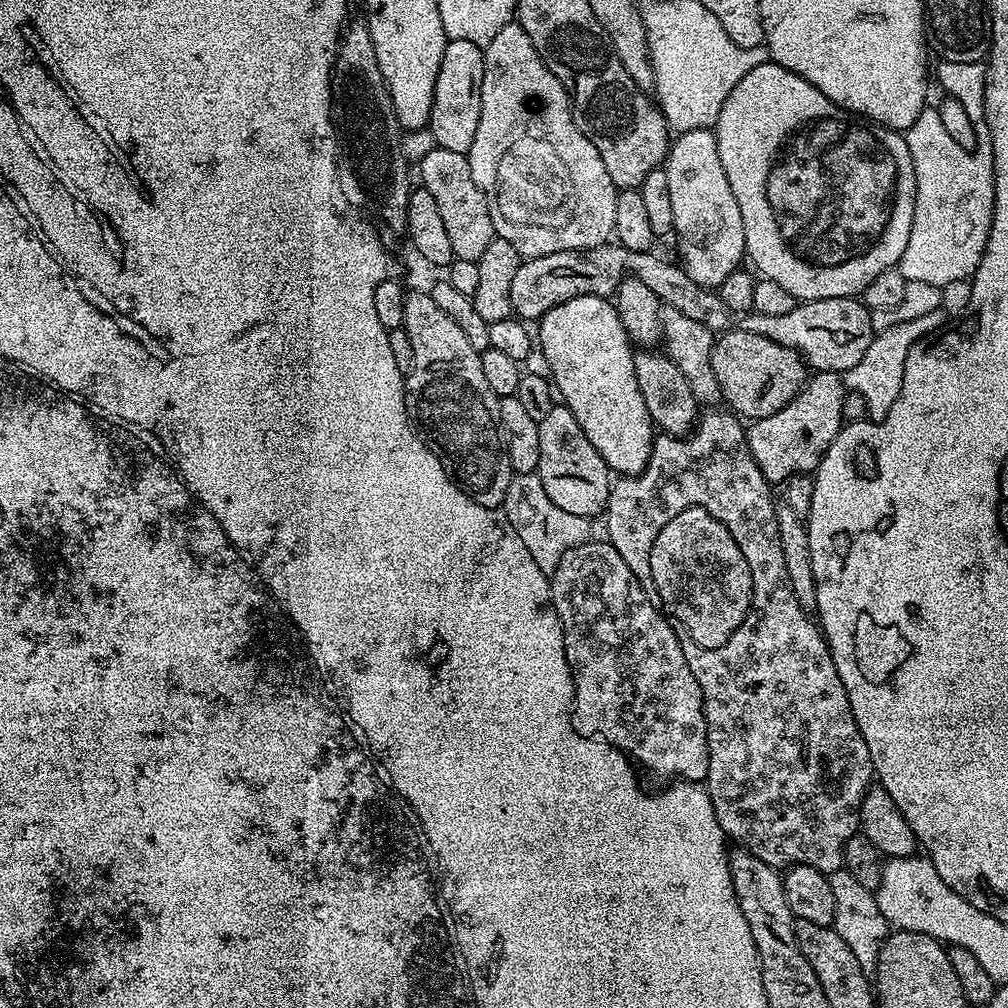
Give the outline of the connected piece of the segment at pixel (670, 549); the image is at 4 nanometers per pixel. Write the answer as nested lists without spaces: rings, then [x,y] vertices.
[[[688,507],[666,522],[651,547],[650,570],[663,611],[687,629],[685,635],[692,643],[704,649],[717,649],[724,645],[751,608],[753,576],[749,563],[733,535],[702,507]]]

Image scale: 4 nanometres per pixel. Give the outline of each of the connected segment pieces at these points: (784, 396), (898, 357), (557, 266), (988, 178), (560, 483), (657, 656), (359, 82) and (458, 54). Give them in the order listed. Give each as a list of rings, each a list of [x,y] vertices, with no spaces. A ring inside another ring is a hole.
[[[739,326],[721,336],[724,337],[721,340],[719,337],[712,345],[712,369],[714,378],[718,378],[723,403],[735,415],[749,421],[766,418],[782,410],[782,406],[800,393],[806,383],[806,361],[799,352],[770,342],[770,338],[762,338],[762,334],[746,332]]]
[[[937,310],[922,318],[914,318],[910,322],[898,322],[898,326],[890,326],[886,330],[876,332],[870,346],[866,346],[866,354],[862,354],[862,362],[848,372],[843,373],[844,387],[849,393],[857,392],[868,407],[866,413],[869,421],[885,420],[890,414],[890,406],[898,402],[898,394],[902,390],[902,374],[906,370],[906,354],[919,340],[931,337],[941,331],[946,317],[943,311]]]
[[[609,242],[593,248],[562,250],[558,254],[525,259],[514,274],[514,282],[510,282],[510,302],[513,313],[525,322],[536,322],[550,310],[554,310],[554,306],[562,302],[570,302],[570,298],[615,297],[618,286],[627,274],[636,276],[638,282],[643,282],[650,290],[654,290],[654,294],[658,294],[661,305],[682,310],[686,318],[694,318],[694,322],[702,322],[702,326],[707,328],[727,329],[730,316],[720,300],[719,291],[694,282],[694,278],[690,278],[679,263],[671,264],[670,261],[656,255],[655,251],[631,252],[621,244]]]
[[[913,124],[906,129],[906,139],[910,158],[915,162],[916,197],[914,226],[910,226],[910,242],[906,242],[899,270],[907,281],[941,286],[946,282],[967,280],[976,275],[992,225],[996,179],[991,147],[972,150],[972,158],[964,166],[952,162],[952,170],[948,170],[930,166],[930,160],[922,160],[920,154],[916,154],[916,127]]]
[[[554,406],[546,418],[538,421],[538,450],[535,473],[542,482],[542,490],[546,490],[554,506],[575,516],[589,518],[599,517],[607,509],[614,483],[613,473],[602,454],[594,450],[594,442],[586,438],[586,430],[578,426],[578,418],[574,418],[569,408]]]
[[[590,538],[586,543],[566,550],[566,554],[562,554],[562,562],[558,562],[558,566],[550,573],[552,605],[564,627],[566,662],[572,668],[572,707],[570,709],[572,729],[579,736],[599,737],[605,744],[620,749],[641,769],[643,769],[642,767],[649,768],[650,771],[657,772],[660,776],[672,776],[668,778],[679,778],[693,782],[707,781],[708,723],[704,717],[704,699],[702,698],[702,690],[698,686],[698,678],[694,678],[694,674],[682,654],[681,637],[676,636],[674,630],[676,628],[670,623],[669,617],[657,605],[650,602],[646,590],[642,590],[638,578],[634,578],[634,570],[630,570],[630,566],[626,566],[622,554],[618,554],[618,550],[614,550],[614,546],[608,543],[607,539],[596,539]]]
[[[349,23],[341,35],[340,47],[336,49],[336,60],[332,64],[332,119],[338,137],[336,175],[339,191],[340,188],[344,191],[344,196],[350,203],[361,204],[385,233],[393,232],[394,235],[403,237],[406,232],[406,210],[414,180],[408,177],[410,162],[402,154],[402,129],[394,114],[382,70],[378,70],[378,58],[374,54],[374,42],[370,38],[367,23]]]
[[[449,40],[442,54],[442,66],[434,86],[432,113],[428,127],[436,139],[436,147],[467,154],[474,146],[474,133],[478,131],[478,118],[482,110],[482,74],[484,49],[474,42]]]

